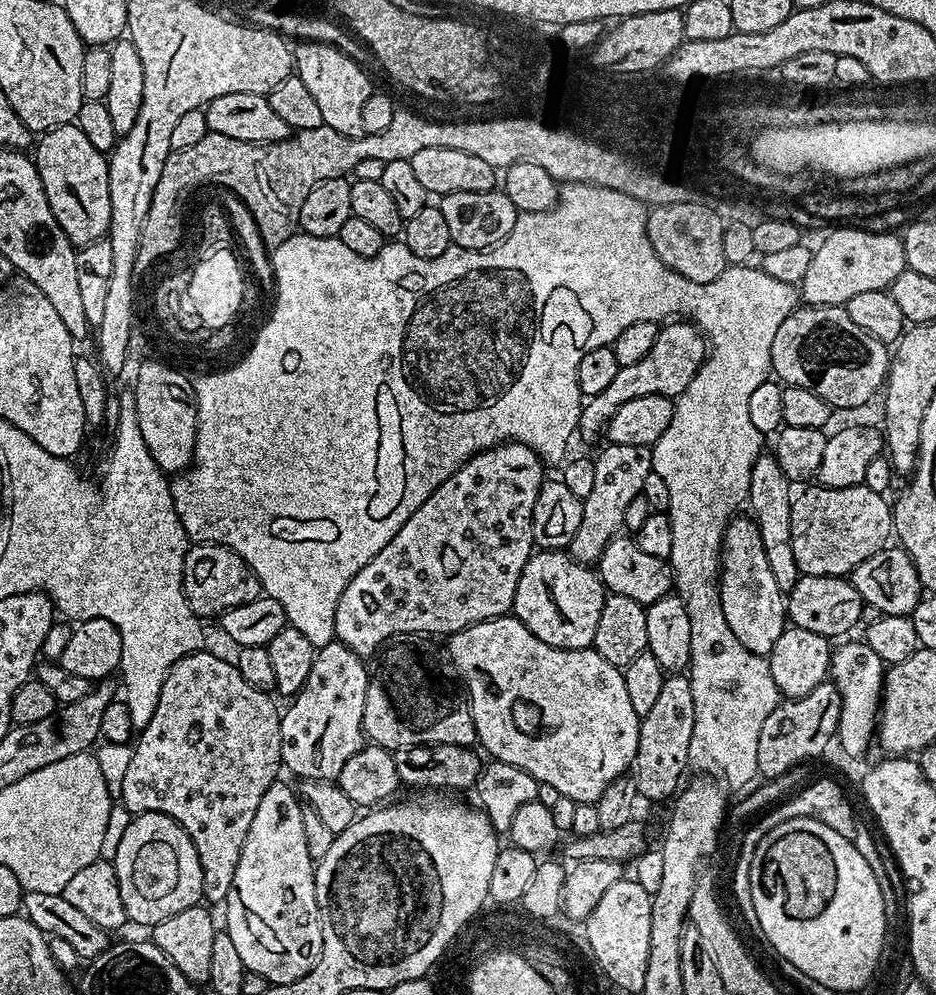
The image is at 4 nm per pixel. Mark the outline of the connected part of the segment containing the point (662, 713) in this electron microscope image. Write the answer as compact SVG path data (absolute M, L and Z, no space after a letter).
M684 674L665 675L662 694L658 694L656 705L650 709L650 714L640 717L638 750L630 769L631 779L636 781L637 797L671 801L677 795L685 779L684 768L689 767L690 738L693 734L694 694L691 679Z

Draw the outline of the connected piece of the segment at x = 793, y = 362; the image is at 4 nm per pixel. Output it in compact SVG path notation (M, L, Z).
M800 306L778 326L772 347L772 372L785 385L814 390L833 409L860 408L885 387L890 348L857 326L844 306Z

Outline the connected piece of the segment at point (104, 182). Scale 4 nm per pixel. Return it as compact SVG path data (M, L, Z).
M74 122L49 128L35 141L35 148L34 163L46 202L50 202L50 210L54 210L54 218L58 218L58 226L62 226L68 241L73 246L83 246L105 239L110 226L110 182L105 153L94 150Z

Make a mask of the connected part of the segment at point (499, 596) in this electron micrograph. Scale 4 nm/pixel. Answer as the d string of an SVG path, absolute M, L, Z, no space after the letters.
M515 442L497 444L471 456L414 510L392 541L350 578L346 590L342 590L342 598L338 598L338 610L334 614L336 640L361 658L369 658L375 657L381 646L398 636L433 632L447 638L483 620L509 615L514 590L518 590L518 578L522 578L522 570L534 551L532 515L538 490L546 479L544 471L537 453Z

